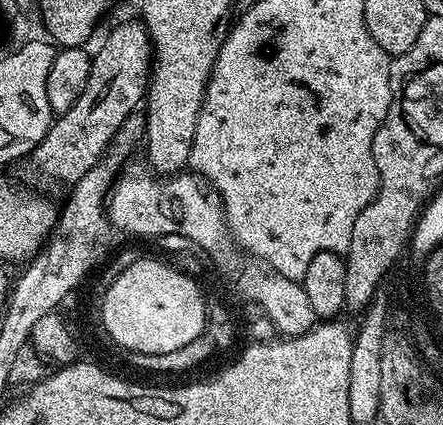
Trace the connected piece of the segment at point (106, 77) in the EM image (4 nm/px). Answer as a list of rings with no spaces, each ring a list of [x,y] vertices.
[[[136,18],[121,23],[91,55],[91,77],[79,93],[79,101],[67,113],[56,116],[50,123],[43,141],[27,157],[37,171],[42,171],[57,183],[72,185],[91,169],[109,147],[119,125],[142,106],[147,95],[151,68],[155,62],[153,44],[144,22]]]

